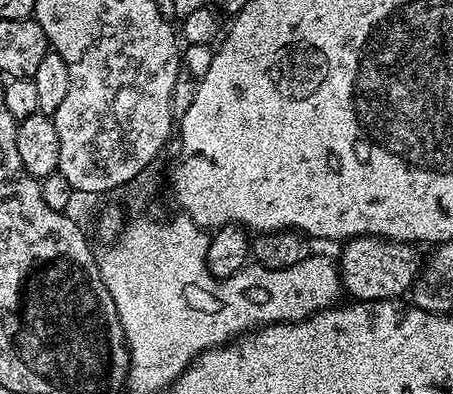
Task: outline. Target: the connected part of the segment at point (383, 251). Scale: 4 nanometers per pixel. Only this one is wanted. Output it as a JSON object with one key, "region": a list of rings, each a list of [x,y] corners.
{"region":[[[355,236],[340,245],[339,271],[341,287],[346,293],[352,292],[357,302],[367,300],[395,300],[405,295],[417,282],[423,267],[422,257],[413,253],[414,245],[409,242],[382,240],[380,236]]]}

